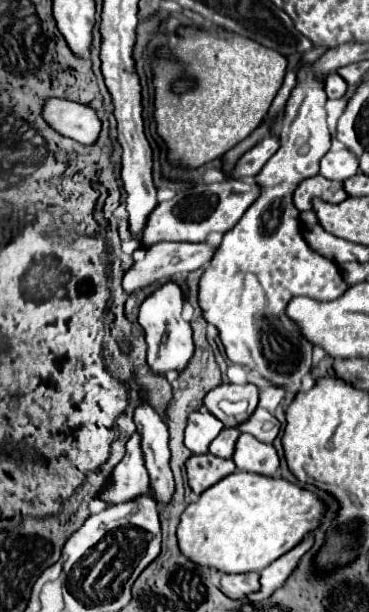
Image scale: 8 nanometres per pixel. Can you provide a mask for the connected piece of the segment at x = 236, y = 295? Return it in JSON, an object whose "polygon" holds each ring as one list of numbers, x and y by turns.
{"polygon":[[311,64,299,70,297,86,287,100,281,122,281,148,255,176,255,184,261,188,259,198,245,210,241,220,223,234,211,268,203,272,199,282,199,300,205,320,219,330,227,358,287,390,291,394,287,402,303,388,303,378,311,370,313,346,305,344,305,340,293,332,293,324,289,324,285,316,285,304,295,296,335,300,347,288,337,264,311,250,303,238,299,210,293,206,295,184,319,174,319,160,331,148,325,112,327,96,323,82,309,76,309,66]]}

